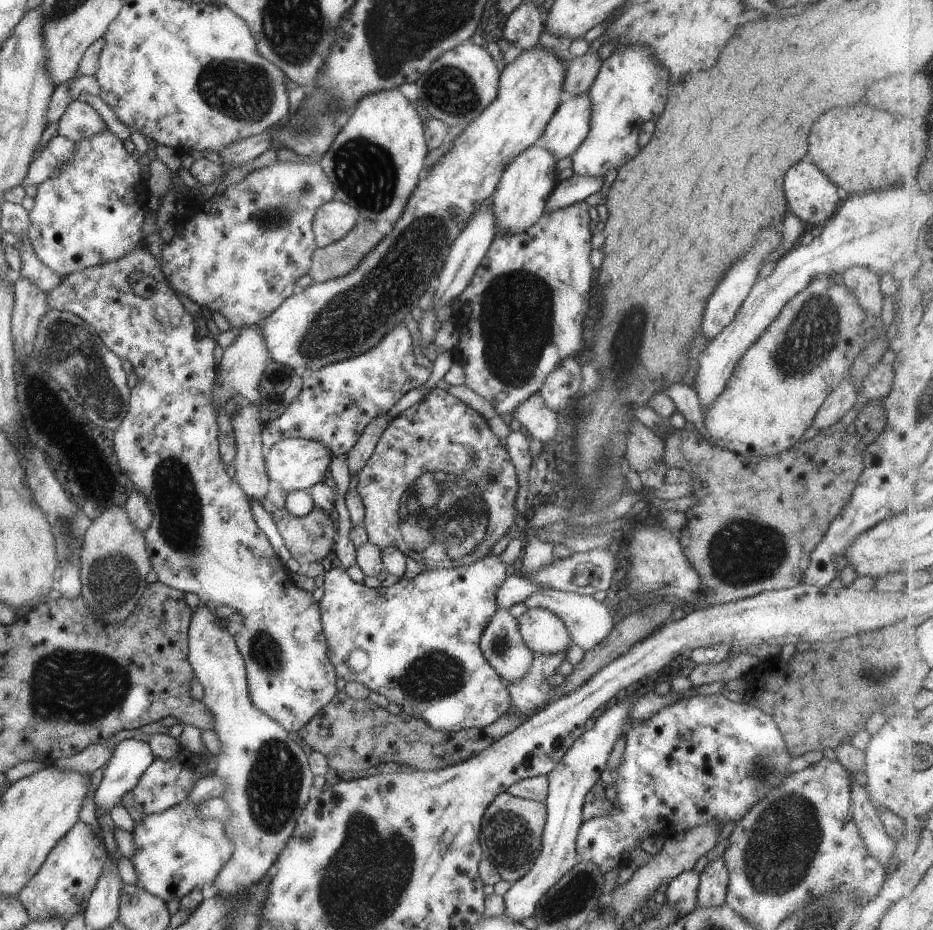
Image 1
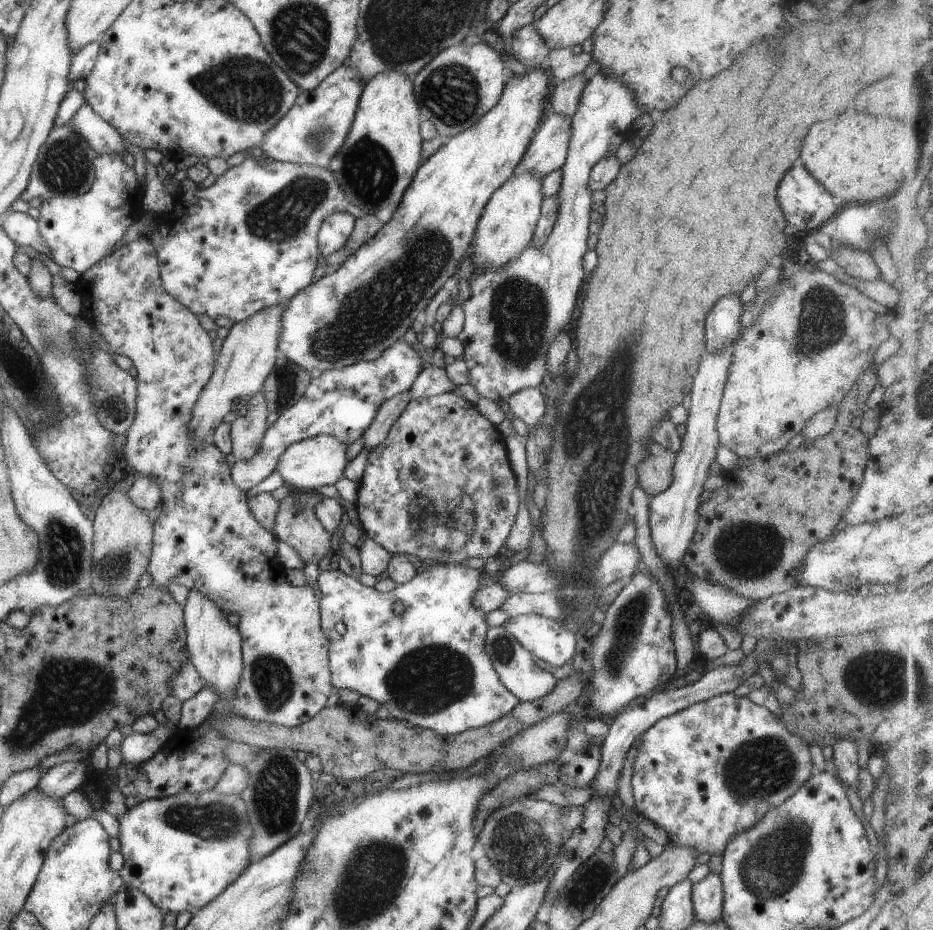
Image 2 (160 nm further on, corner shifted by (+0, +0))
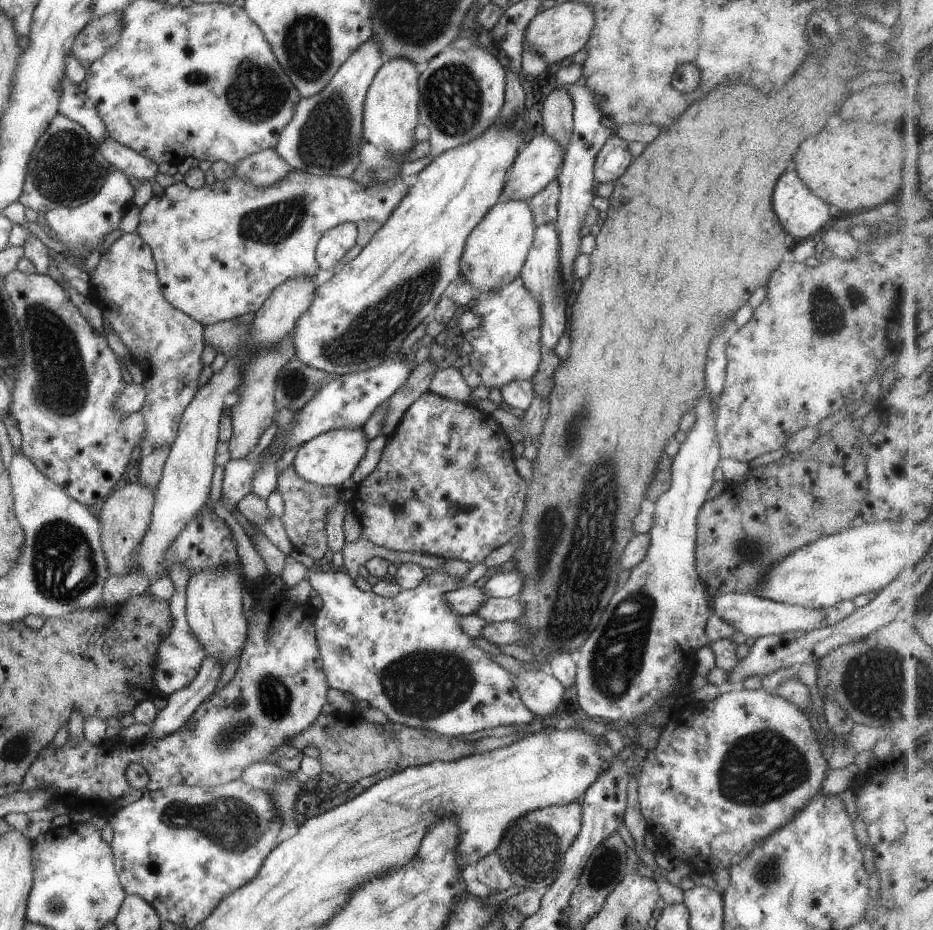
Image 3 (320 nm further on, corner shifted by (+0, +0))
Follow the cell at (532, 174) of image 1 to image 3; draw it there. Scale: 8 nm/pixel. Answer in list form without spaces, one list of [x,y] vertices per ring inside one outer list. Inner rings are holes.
[[[505,200],[493,204],[467,236],[461,258],[458,260],[462,278],[471,284],[471,288],[475,288],[477,294],[509,284],[521,271],[531,247],[534,228],[528,200]]]

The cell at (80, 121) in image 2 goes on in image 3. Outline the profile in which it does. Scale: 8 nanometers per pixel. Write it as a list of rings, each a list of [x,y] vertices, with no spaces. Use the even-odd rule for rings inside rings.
[[[105,138],[99,142],[99,152],[101,157],[116,169],[121,170],[127,179],[135,178],[140,182],[152,181],[158,171],[158,165],[139,154],[115,142],[111,138]]]

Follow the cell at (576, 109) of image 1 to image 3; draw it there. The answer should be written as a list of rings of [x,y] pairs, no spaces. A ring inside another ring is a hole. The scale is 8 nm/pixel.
[[[544,131],[539,132],[539,136],[529,140],[525,148],[516,156],[513,165],[507,170],[498,201],[531,199],[531,196],[537,194],[541,188],[545,188],[551,180],[556,179],[564,159],[563,152],[557,140],[547,136]]]

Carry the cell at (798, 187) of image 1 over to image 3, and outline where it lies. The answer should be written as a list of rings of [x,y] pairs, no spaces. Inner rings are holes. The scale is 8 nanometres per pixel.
[[[785,172],[775,188],[773,188],[773,210],[779,218],[783,231],[794,238],[806,238],[811,235],[818,235],[822,230],[833,224],[834,219],[829,214],[829,204],[817,198],[805,184],[797,178],[795,172]]]

